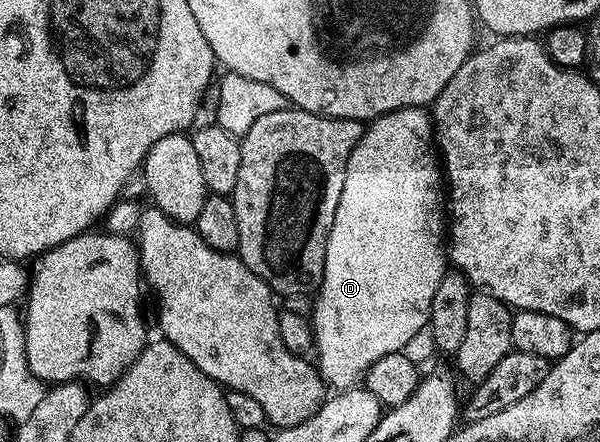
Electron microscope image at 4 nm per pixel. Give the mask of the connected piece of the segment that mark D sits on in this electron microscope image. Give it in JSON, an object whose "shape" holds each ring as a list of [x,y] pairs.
{"shape":[[[411,106],[384,114],[380,118],[373,118],[367,123],[362,140],[358,140],[354,152],[350,152],[350,160],[346,164],[346,180],[342,184],[342,196],[338,200],[338,208],[334,212],[334,224],[330,224],[330,232],[326,240],[326,260],[322,280],[315,291],[316,303],[312,306],[312,314],[310,313],[314,362],[325,387],[336,392],[359,387],[364,373],[378,360],[382,360],[382,356],[398,354],[408,348],[404,346],[410,345],[415,340],[416,333],[427,327],[434,292],[438,292],[438,284],[442,284],[442,276],[449,266],[450,258],[446,253],[446,202],[442,197],[442,162],[434,145],[434,131],[429,111],[423,106]]]}

